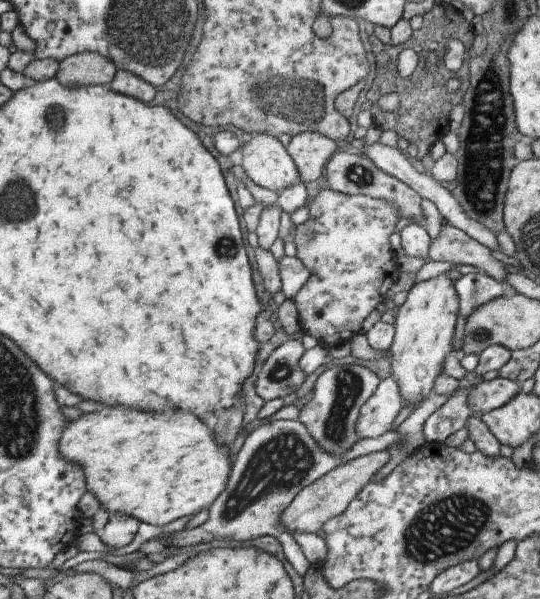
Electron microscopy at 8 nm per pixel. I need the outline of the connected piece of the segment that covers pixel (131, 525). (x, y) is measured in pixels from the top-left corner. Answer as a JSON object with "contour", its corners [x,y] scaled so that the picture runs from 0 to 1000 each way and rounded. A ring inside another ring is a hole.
{"contour":[[[209,856],[198,865],[198,871],[191,876],[191,883],[183,886],[183,902],[198,913],[219,917],[243,907],[246,893],[254,886],[257,870],[239,863],[239,860],[224,860],[224,856]]]}

